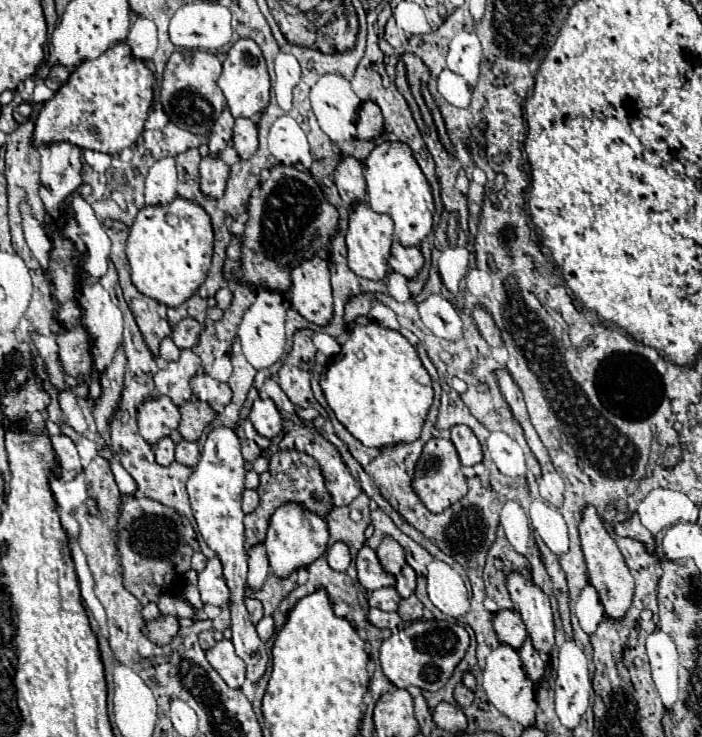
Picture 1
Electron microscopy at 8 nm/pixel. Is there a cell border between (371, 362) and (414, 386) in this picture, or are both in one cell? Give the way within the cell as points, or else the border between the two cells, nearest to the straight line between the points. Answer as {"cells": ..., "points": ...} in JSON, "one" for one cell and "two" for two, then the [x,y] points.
{"cells":"one","points":[[391,371]]}

